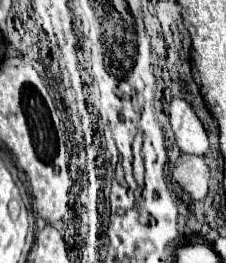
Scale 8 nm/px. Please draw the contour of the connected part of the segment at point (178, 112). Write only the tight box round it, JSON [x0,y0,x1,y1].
[169,99,209,155]

